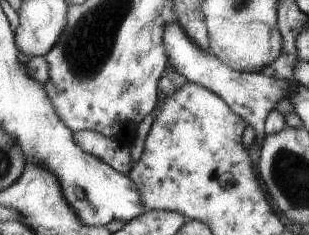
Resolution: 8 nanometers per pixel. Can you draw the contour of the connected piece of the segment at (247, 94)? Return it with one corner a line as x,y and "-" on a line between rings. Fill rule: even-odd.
177,20
165,22
161,28
161,44
167,58
167,68
179,76
183,76
189,84
201,86
209,92
213,92
225,106
245,122
245,126
251,126
255,132
255,146
261,148
265,138
265,116
271,108
275,108
275,102
279,98
285,98
287,86
275,78
261,76
257,72
239,72
233,68
227,68
217,56
213,56
209,50
199,48
183,30
183,26

